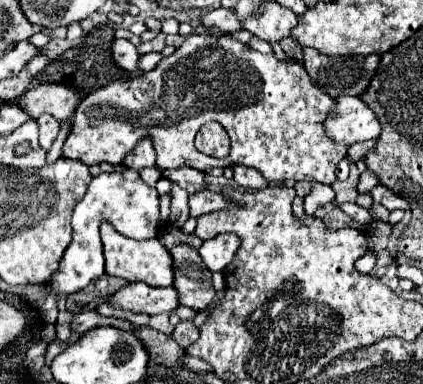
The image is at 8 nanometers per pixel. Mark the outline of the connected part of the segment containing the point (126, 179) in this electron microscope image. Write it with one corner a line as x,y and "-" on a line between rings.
123,169
113,173
101,173
97,175
87,189
87,195
77,203
73,211
73,241
65,251
65,257
61,259
59,269
45,285
45,302
40,307
42,317
46,323
55,324
59,309
57,301
59,297
69,297
83,287
87,287
91,281
99,279
103,269
103,249
101,249
101,237
99,237
99,223
107,219
113,223
113,227
133,239
151,239
157,237
161,231
161,219
159,219
159,193
153,187
147,187
137,171

